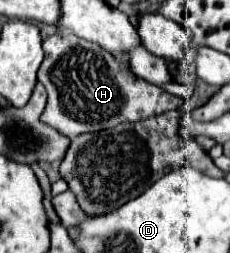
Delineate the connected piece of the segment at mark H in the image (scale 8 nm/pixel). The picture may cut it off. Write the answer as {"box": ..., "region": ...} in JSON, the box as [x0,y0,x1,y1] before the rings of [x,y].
{"box":[38,34,184,138],"region":[[[54,34],[46,38],[44,54],[46,58],[38,70],[38,80],[46,86],[48,104],[40,120],[68,138],[84,132],[98,132],[126,120],[138,122],[182,108],[184,104],[182,98],[166,94],[158,86],[146,84],[146,80],[128,78],[110,52],[74,34]]]}

